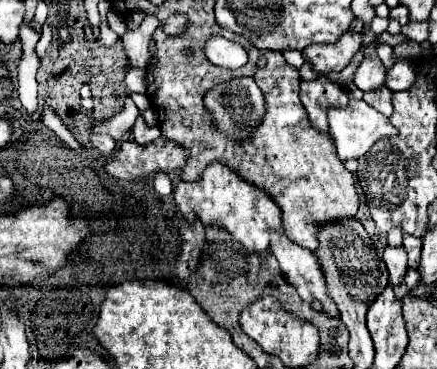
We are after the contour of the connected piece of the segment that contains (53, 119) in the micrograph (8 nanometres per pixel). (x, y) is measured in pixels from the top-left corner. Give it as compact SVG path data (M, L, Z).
M43 107L43 109L41 109L41 121L43 121L43 125L49 127L69 149L77 149L77 147L79 147L79 143L77 143L77 139L73 137L73 133L61 123L61 119L55 115L53 109Z

